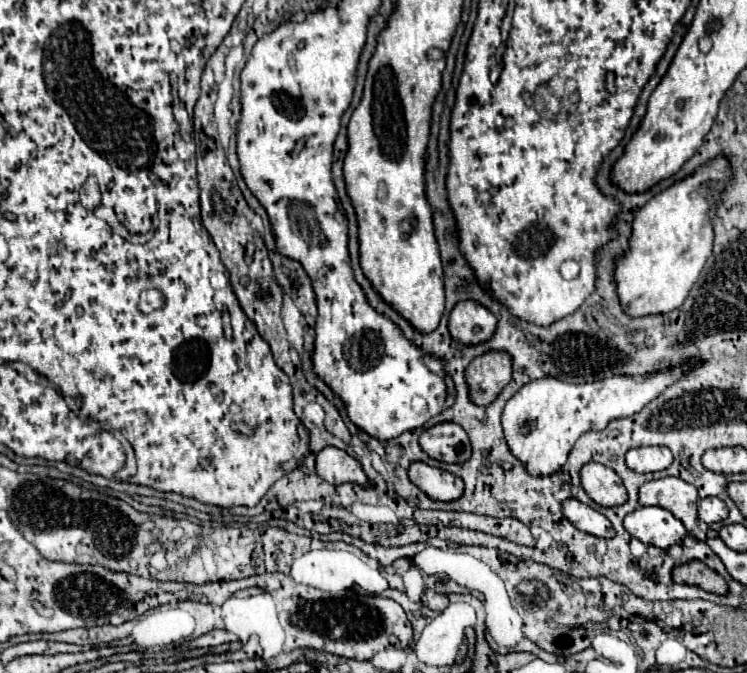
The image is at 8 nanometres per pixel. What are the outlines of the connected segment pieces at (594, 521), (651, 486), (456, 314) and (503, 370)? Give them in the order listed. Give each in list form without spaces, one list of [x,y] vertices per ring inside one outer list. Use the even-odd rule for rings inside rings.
[[[568,498],[562,502],[562,512],[564,516],[582,532],[592,534],[592,536],[600,536],[600,538],[612,538],[616,536],[610,520],[596,512],[594,508],[578,502],[576,498]]]
[[[660,478],[660,480],[650,480],[646,484],[640,486],[638,490],[638,504],[640,506],[660,506],[666,508],[670,512],[674,512],[674,516],[678,516],[678,520],[682,520],[682,524],[686,524],[686,530],[698,538],[704,540],[706,534],[702,532],[700,524],[698,524],[698,490],[696,486],[684,482],[682,478]]]
[[[462,300],[450,314],[450,334],[462,344],[480,344],[496,330],[496,316],[474,300]]]
[[[490,350],[476,356],[468,370],[466,382],[470,388],[470,398],[474,404],[490,404],[500,390],[512,380],[512,358],[508,352]]]

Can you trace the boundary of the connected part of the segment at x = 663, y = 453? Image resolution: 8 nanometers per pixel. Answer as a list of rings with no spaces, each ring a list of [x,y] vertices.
[[[648,446],[648,448],[634,448],[626,454],[626,464],[634,472],[656,472],[664,470],[674,462],[672,452],[666,446]]]

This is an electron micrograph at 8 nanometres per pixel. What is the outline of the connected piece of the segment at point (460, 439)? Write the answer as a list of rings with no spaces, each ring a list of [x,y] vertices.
[[[440,422],[420,434],[422,450],[440,462],[462,464],[470,458],[470,440],[462,426],[454,422]]]

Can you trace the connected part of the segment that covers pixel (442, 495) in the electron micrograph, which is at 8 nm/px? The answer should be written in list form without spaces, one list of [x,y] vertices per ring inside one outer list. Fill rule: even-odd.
[[[412,462],[408,468],[408,476],[422,492],[426,492],[434,500],[458,500],[464,492],[464,482],[460,482],[458,476],[424,462]]]

